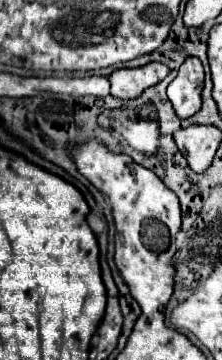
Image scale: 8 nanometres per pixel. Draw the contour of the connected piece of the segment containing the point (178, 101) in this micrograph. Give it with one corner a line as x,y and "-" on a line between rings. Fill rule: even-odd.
189,56
181,64
177,78
167,88
167,96
179,118
189,118
201,108
203,78
205,74
203,74
201,60

